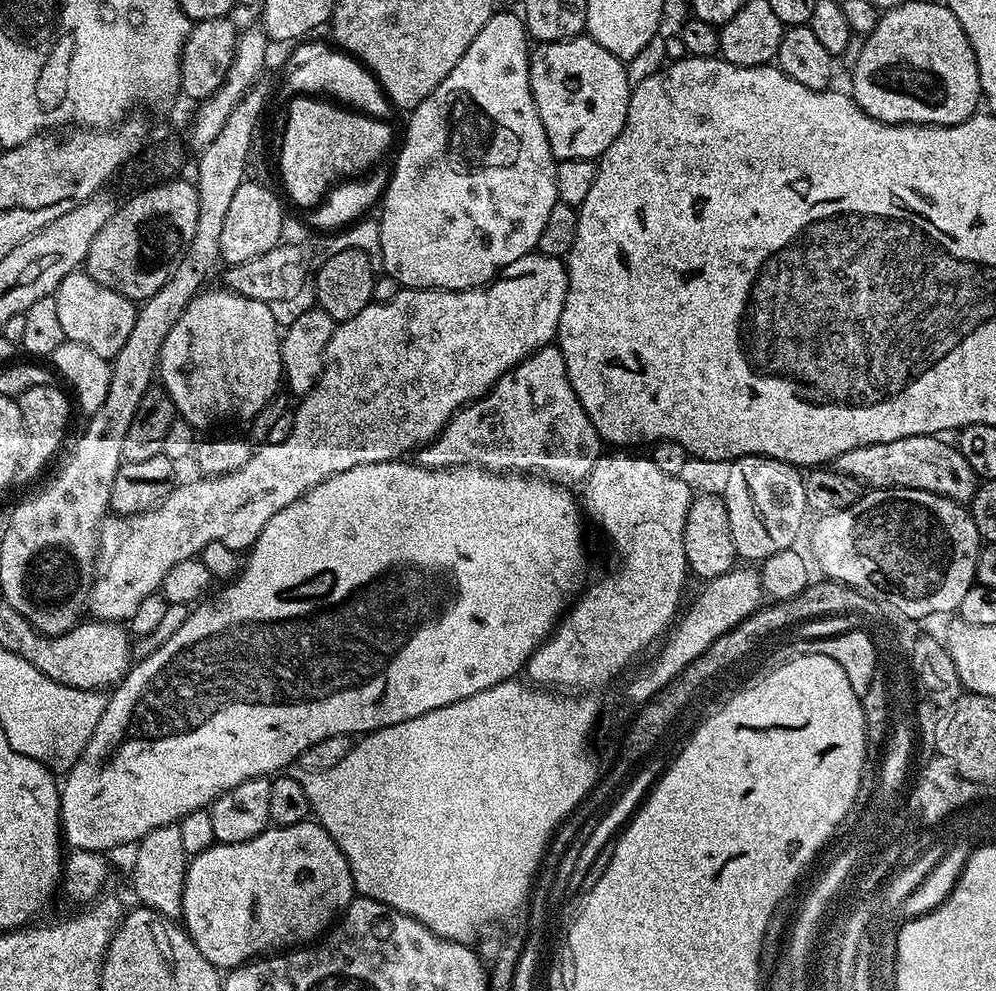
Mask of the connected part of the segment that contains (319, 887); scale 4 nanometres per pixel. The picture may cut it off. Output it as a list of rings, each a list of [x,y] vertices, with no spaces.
[[[307,819],[294,826],[269,826],[264,829],[262,834],[258,834],[246,842],[238,842],[237,844],[215,843],[212,847],[199,852],[197,856],[191,857],[188,861],[188,872],[184,875],[182,924],[189,938],[198,946],[198,950],[202,950],[202,958],[210,961],[215,968],[231,970],[237,968],[240,964],[248,963],[253,958],[260,958],[265,954],[272,954],[277,950],[287,949],[289,946],[304,946],[309,942],[315,941],[337,919],[338,914],[343,913],[344,909],[352,903],[353,899],[354,889],[350,866],[346,862],[342,850],[338,850],[334,838],[330,838],[330,834],[326,834],[326,830],[321,824]]]

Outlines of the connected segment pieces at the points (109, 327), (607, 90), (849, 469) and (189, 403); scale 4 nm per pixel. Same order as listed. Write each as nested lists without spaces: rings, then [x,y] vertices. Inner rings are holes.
[[[84,270],[66,274],[54,295],[64,339],[82,342],[82,346],[94,350],[98,358],[106,358],[109,362],[118,354],[118,350],[122,350],[122,346],[126,346],[126,338],[130,338],[130,330],[134,330],[137,305],[133,301],[94,282],[94,278],[90,278]]]
[[[587,34],[573,40],[537,43],[528,58],[530,90],[538,118],[546,130],[557,161],[570,158],[596,160],[622,134],[633,85],[627,80],[625,61],[598,46]]]
[[[939,435],[898,438],[885,444],[858,446],[842,454],[834,462],[836,471],[851,474],[861,485],[874,488],[917,488],[930,494],[950,498],[965,506],[971,505],[978,487],[976,471],[966,462],[955,443],[947,444]]]
[[[201,291],[186,306],[186,310],[174,322],[166,342],[162,342],[158,380],[163,391],[172,399],[179,419],[186,421],[197,430],[216,424],[220,416],[228,420],[251,421],[271,400],[277,399],[279,388],[282,388],[284,363],[280,357],[281,329],[274,320],[269,305],[254,298],[238,296],[234,292]]]

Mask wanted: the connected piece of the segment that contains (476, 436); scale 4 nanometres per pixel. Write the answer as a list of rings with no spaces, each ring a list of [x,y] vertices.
[[[555,346],[539,348],[533,356],[527,356],[521,364],[516,364],[502,379],[494,385],[489,392],[471,404],[464,405],[459,412],[450,418],[450,422],[444,427],[435,440],[425,444],[418,452],[418,463],[423,468],[453,468],[459,464],[476,464],[480,468],[486,468],[489,472],[502,472],[505,474],[539,474],[544,478],[551,478],[557,482],[567,482],[569,485],[579,485],[590,474],[594,462],[602,454],[602,441],[598,430],[594,430],[594,422],[582,410],[582,402],[578,402],[578,394],[574,394],[574,386],[570,386],[570,378],[566,374],[566,362],[562,358],[560,349]]]

